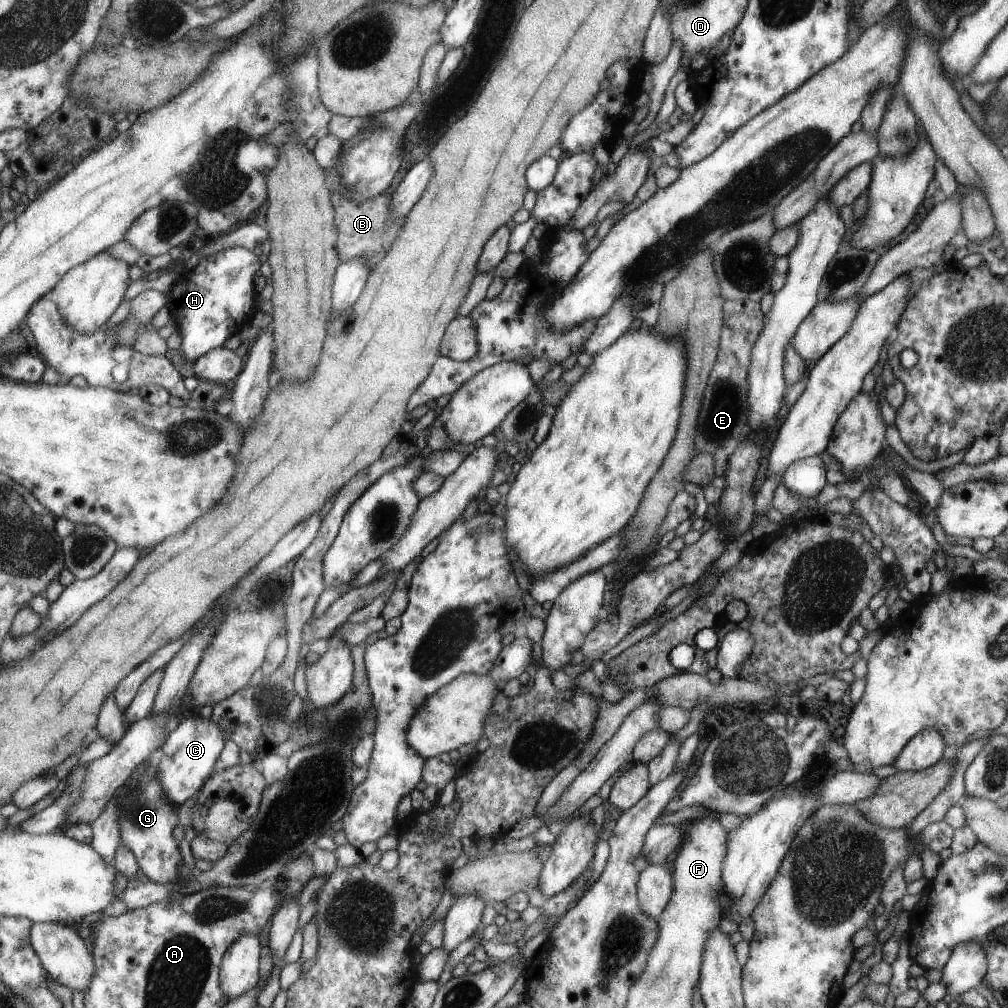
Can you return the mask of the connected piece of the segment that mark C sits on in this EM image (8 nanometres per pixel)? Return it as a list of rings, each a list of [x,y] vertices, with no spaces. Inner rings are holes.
[[[199,716],[180,718],[178,726],[168,733],[160,747],[163,760],[153,769],[161,780],[161,792],[166,794],[166,800],[181,805],[193,797],[214,774],[224,744],[219,728],[208,719]]]

